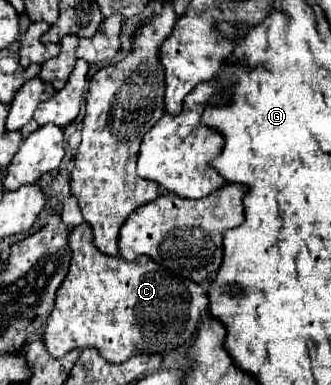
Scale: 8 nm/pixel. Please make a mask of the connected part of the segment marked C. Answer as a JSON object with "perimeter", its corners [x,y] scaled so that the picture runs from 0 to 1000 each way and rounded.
{"perimeter":[[[245,582],[215,597],[215,696],[178,743],[166,800],[142,826],[130,888],[154,925],[184,930],[215,909],[293,904],[341,945],[408,919],[505,919],[559,894],[625,800],[625,758],[583,727],[492,717],[456,670],[378,681],[366,665],[317,665],[281,639],[281,597]]]}

